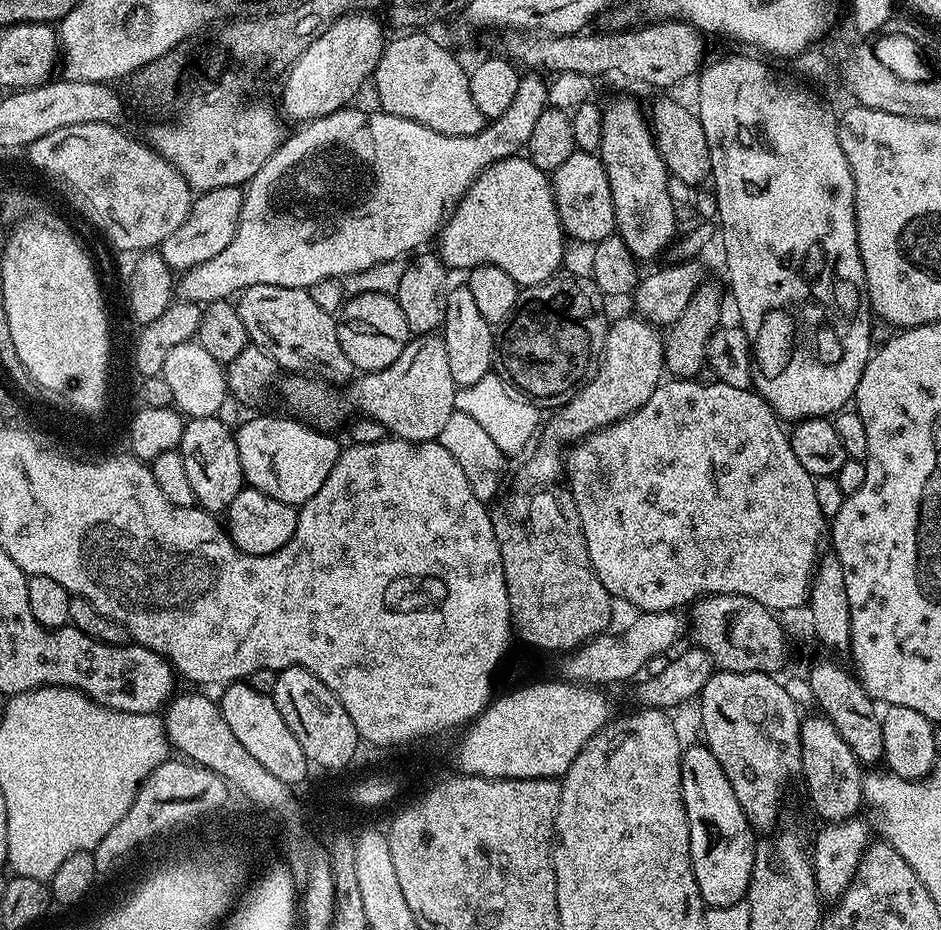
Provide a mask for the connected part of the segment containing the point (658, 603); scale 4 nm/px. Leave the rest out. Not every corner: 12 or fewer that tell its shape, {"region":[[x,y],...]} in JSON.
{"region":[[668,378],[566,452],[640,612],[803,609],[826,517],[752,388]]}

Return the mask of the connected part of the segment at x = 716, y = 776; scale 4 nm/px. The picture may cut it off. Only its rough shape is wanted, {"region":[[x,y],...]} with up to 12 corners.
{"region":[[683,749],[690,858],[705,905],[741,903],[757,833],[718,758]]}

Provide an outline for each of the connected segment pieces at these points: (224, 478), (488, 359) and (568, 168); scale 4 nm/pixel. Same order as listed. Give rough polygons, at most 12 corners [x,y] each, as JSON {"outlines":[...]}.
{"outlines":[[[191,418],[178,451],[196,504],[227,513],[246,487],[233,429]],[[467,283],[448,289],[442,335],[450,378],[474,386],[498,356],[494,325]],[[575,150],[551,173],[569,241],[616,232],[614,198],[596,152]]]}

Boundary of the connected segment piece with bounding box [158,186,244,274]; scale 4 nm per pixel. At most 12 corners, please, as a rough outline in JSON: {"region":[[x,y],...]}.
{"region":[[199,193],[186,222],[158,245],[183,274],[222,254],[238,230],[244,193]]}

